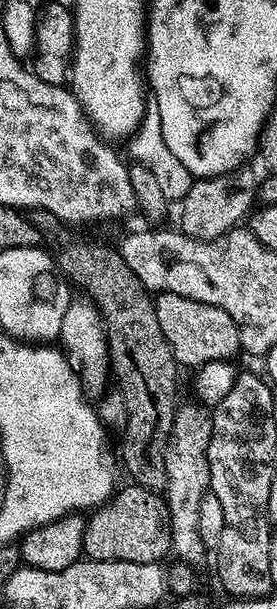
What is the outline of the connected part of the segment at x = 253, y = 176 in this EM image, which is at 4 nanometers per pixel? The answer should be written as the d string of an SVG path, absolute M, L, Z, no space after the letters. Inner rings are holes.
M240 167L232 173L222 173L216 177L200 177L195 179L189 191L181 200L183 210L179 213L178 228L186 237L195 241L212 241L230 229L236 228L239 221L252 212L256 204L261 173L255 169Z

